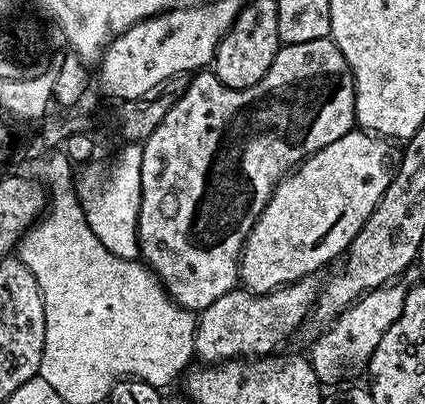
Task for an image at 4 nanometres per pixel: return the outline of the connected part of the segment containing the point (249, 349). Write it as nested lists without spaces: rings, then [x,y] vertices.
[[[313,277],[301,278],[268,294],[255,294],[245,288],[235,288],[220,296],[220,300],[212,300],[212,304],[208,304],[208,308],[197,315],[195,355],[202,360],[254,360],[259,356],[273,355],[274,346],[280,345],[301,322],[305,323],[309,319],[320,289],[319,283],[314,281]]]

